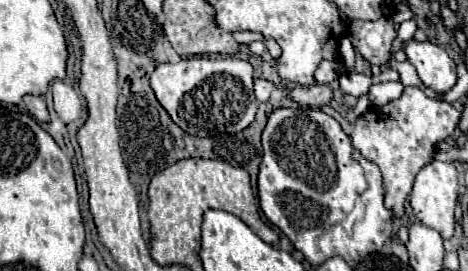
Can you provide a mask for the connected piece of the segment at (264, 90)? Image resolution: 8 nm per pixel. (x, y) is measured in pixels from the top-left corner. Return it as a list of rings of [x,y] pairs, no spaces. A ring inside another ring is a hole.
[[[263,78],[255,80],[255,98],[259,102],[267,102],[269,100],[269,94],[271,94],[271,90],[274,88],[273,82],[269,82],[269,80],[263,80]]]

